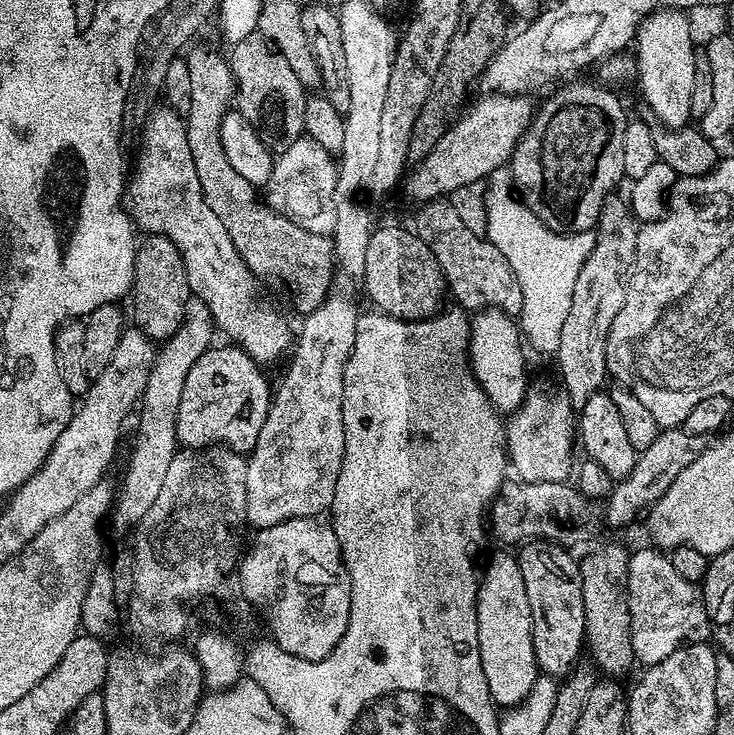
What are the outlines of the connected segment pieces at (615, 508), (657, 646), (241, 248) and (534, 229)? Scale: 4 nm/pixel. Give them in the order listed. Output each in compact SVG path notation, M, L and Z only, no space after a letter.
M683 426L678 428L665 428L654 438L654 442L636 457L636 465L630 475L624 477L608 493L604 504L604 520L612 528L620 528L623 524L628 524L636 515L647 513L652 505L670 490L670 482L698 458L706 447L704 436L696 436L693 432L686 431Z
M655 547L640 548L628 558L628 605L630 606L630 634L632 635L632 655L649 666L663 664L674 650L686 644L703 644L709 639L710 625L708 611L704 605L704 593L697 585L686 582L686 578L676 573L671 559Z
M194 47L186 52L190 70L190 114L186 123L190 154L194 158L194 170L198 170L198 182L202 182L206 206L218 214L222 226L226 226L226 234L230 234L230 242L234 242L248 269L261 281L277 280L288 288L292 304L300 314L312 312L330 292L328 283L334 277L332 237L310 234L285 216L277 216L262 202L258 188L230 166L222 146L220 127L236 95L232 67L214 49Z
M507 167L497 168L487 181L485 198L485 233L510 262L510 270L522 286L522 310L518 317L523 339L534 344L538 351L554 354L562 339L562 326L570 314L570 298L574 298L574 282L578 270L594 248L595 231L555 232L533 214L514 191L512 173Z

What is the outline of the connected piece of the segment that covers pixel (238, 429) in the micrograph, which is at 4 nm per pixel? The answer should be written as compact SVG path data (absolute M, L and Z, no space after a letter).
M239 346L208 348L190 366L190 374L186 374L186 386L182 386L180 413L176 415L176 439L185 449L211 448L220 446L231 448L241 454L251 453L258 442L258 434L266 422L268 408L272 404L273 389L268 389L268 380L263 376L261 365L250 358L250 354Z

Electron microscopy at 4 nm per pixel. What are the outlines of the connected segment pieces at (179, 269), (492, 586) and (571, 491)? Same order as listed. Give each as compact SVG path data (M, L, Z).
M145 235L139 241L134 262L132 279L132 312L136 315L135 323L141 332L153 342L169 340L184 324L184 317L189 315L188 300L190 293L186 282L186 266L182 254L174 242L165 236Z
M500 550L496 557L489 562L488 565L483 565L482 575L479 577L480 589L476 592L476 613L478 614L478 646L480 647L480 661L482 662L482 670L486 674L486 682L488 683L488 689L492 695L493 701L500 706L516 706L520 702L527 698L528 692L534 686L537 677L538 669L536 667L536 659L534 658L534 642L532 641L532 619L530 618L530 602L526 598L526 582L522 582L522 570L520 569L519 559L515 555L512 556L511 551Z
M558 482L505 483L490 509L490 532L501 540L501 545L519 546L530 540L550 540L573 546L584 540L600 524L600 508L595 499L580 493L571 483Z

